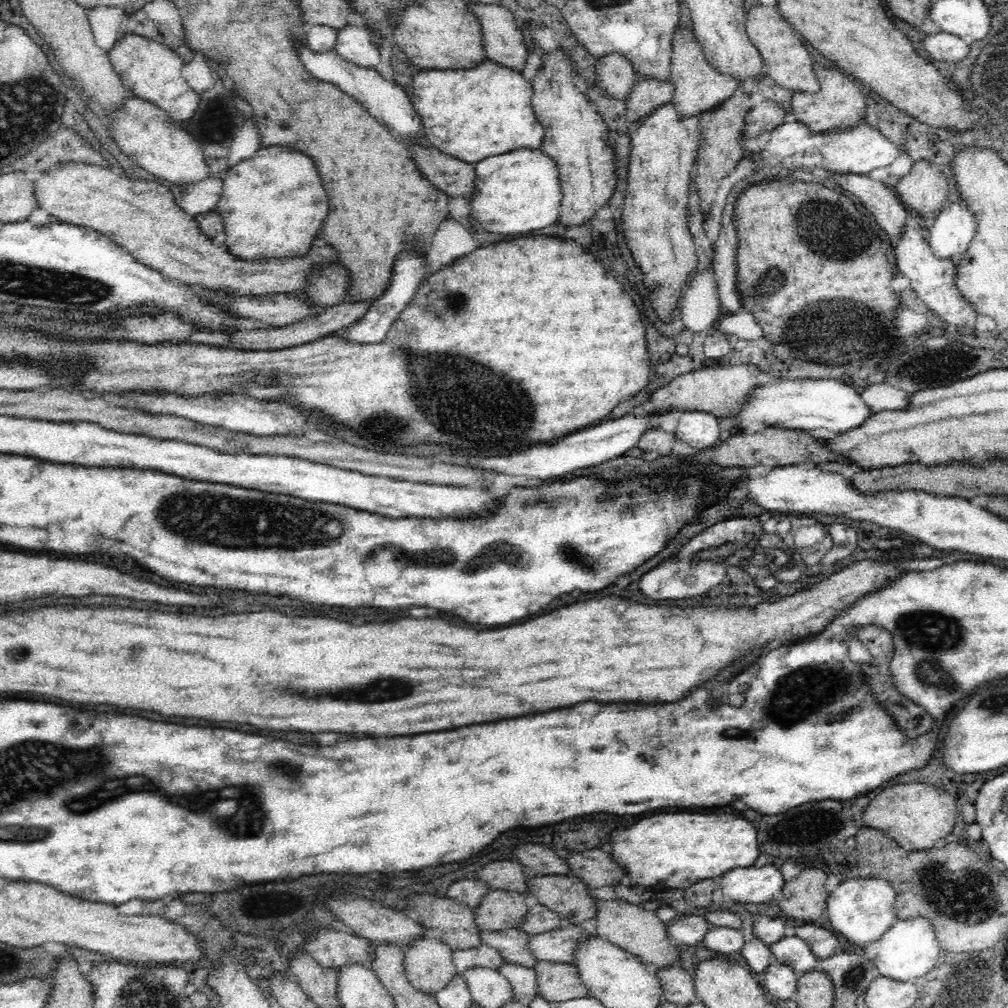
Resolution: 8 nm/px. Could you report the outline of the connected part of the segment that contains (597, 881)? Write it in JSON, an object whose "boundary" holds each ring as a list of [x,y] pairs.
{"boundary":[[[585,850],[582,853],[565,855],[575,877],[588,884],[590,889],[610,886],[614,889],[628,884],[630,874],[626,866],[620,864],[610,852]]]}

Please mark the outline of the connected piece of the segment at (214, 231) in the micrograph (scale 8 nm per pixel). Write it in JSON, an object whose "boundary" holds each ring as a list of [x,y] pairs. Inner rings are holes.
{"boundary":[[[263,146],[254,156],[231,166],[224,173],[223,181],[221,198],[215,210],[194,214],[200,228],[208,236],[215,237],[224,231],[229,251],[244,260],[296,256],[310,250],[328,216],[328,198],[324,194],[322,178],[310,156],[296,150],[284,150],[282,146]]]}

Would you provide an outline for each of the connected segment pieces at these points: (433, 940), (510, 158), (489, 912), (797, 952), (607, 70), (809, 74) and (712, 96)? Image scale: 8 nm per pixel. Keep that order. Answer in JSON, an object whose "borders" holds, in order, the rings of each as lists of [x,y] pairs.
{"borders":[[[[436,936],[415,943],[403,950],[408,980],[422,994],[435,998],[458,975],[453,950]]],[[[541,150],[520,151],[487,156],[474,165],[474,184],[468,200],[469,220],[476,220],[482,230],[490,234],[529,234],[554,226],[558,220],[563,192],[558,167]]],[[[491,890],[484,898],[482,906],[475,912],[476,925],[480,930],[495,935],[506,930],[524,928],[530,916],[530,908],[526,906],[525,896],[502,890]]],[[[795,934],[772,945],[772,953],[774,953],[775,961],[789,965],[799,977],[816,971],[818,963],[822,962],[822,959],[816,957],[810,944]]],[[[604,56],[597,64],[597,80],[602,88],[616,100],[626,102],[636,83],[641,79],[624,56]]],[[[754,5],[748,14],[746,30],[750,40],[760,49],[766,61],[768,76],[772,77],[782,88],[796,93],[817,95],[821,91],[815,70],[816,62],[810,50],[804,46],[802,39],[796,36],[795,28],[774,7]]],[[[682,29],[673,42],[673,56],[671,58],[672,85],[675,87],[672,105],[678,115],[678,121],[685,122],[686,119],[700,118],[707,112],[713,111],[721,106],[729,96],[732,96],[739,87],[734,79],[726,78],[718,74],[714,68],[707,63],[704,52],[696,42],[693,30]]]]}

